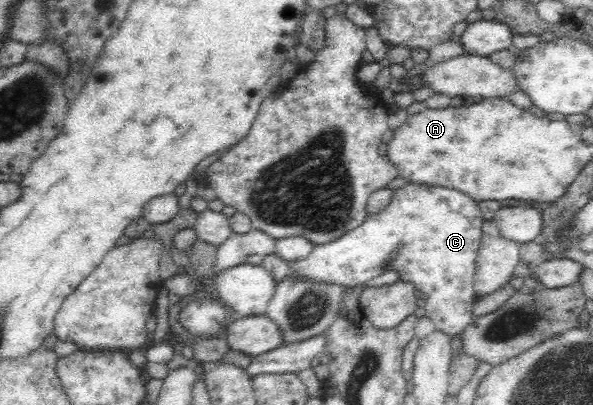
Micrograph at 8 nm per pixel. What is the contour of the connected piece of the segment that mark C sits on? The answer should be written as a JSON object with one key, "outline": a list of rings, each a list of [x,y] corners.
{"outline":[[[408,182],[393,191],[390,204],[380,212],[366,216],[360,226],[340,235],[336,240],[314,245],[312,252],[302,260],[288,261],[290,274],[294,273],[312,282],[324,281],[352,287],[366,284],[386,271],[396,271],[399,280],[413,284],[416,290],[422,292],[422,298],[426,301],[426,316],[433,321],[437,330],[450,337],[461,335],[473,322],[472,310],[478,299],[474,288],[475,264],[481,247],[481,228],[485,221],[478,207],[479,201],[453,188],[438,185]]]}

